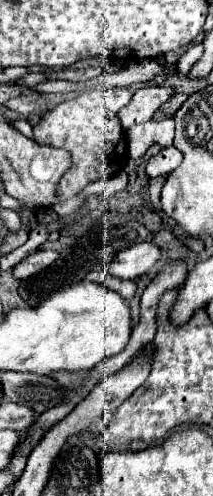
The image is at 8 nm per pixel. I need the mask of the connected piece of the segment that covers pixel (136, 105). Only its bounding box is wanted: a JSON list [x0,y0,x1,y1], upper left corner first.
[117,86,173,130]

